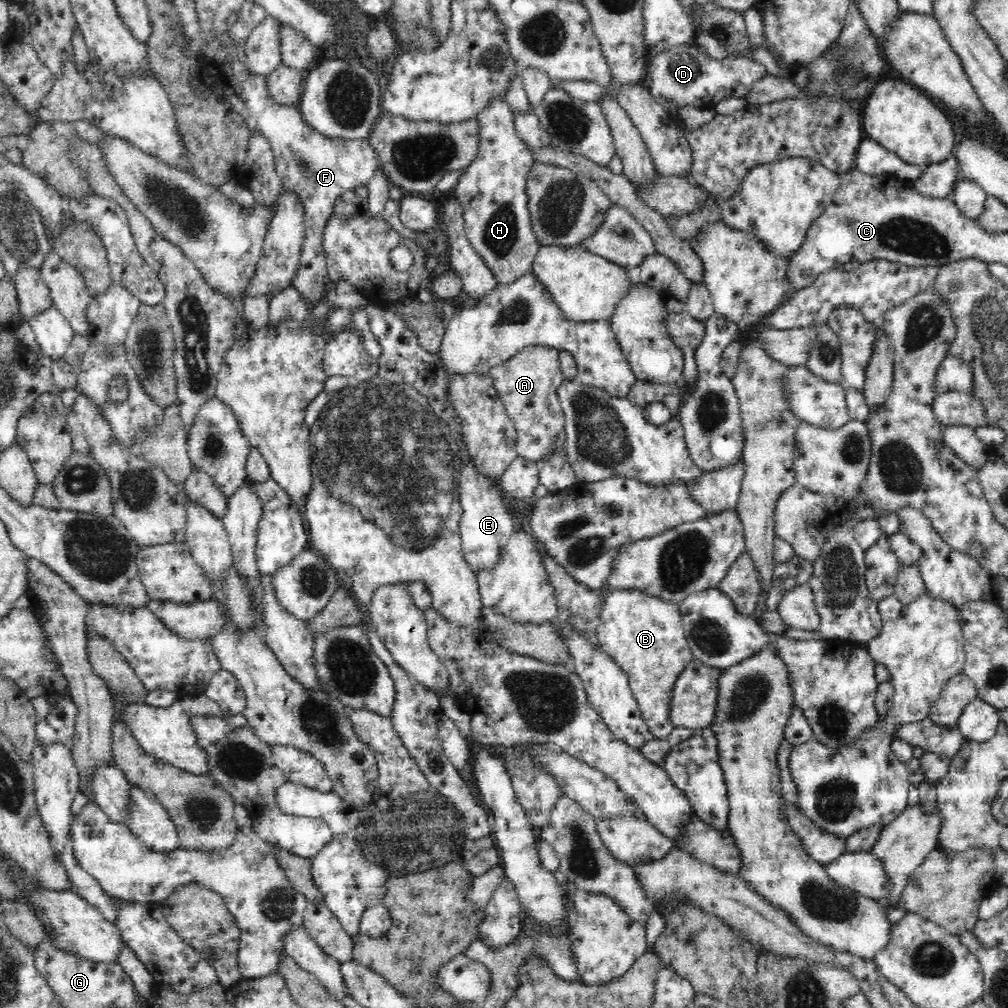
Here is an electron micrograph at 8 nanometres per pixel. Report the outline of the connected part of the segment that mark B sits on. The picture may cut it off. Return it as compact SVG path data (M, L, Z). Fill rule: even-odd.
M612 590L604 597L599 620L599 646L629 676L632 694L653 738L666 740L675 727L669 719L673 686L678 675L693 659L679 603L668 602L640 590Z

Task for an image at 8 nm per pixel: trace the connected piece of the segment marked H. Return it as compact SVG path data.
M500 95L492 97L486 108L477 114L476 119L479 122L480 150L476 159L462 170L460 180L452 189L451 194L463 206L462 216L468 242L482 257L498 281L498 285L512 284L524 274L532 273L533 260L540 248L532 228L526 192L527 176L535 160L532 157L532 150L517 135L513 110L504 97Z

